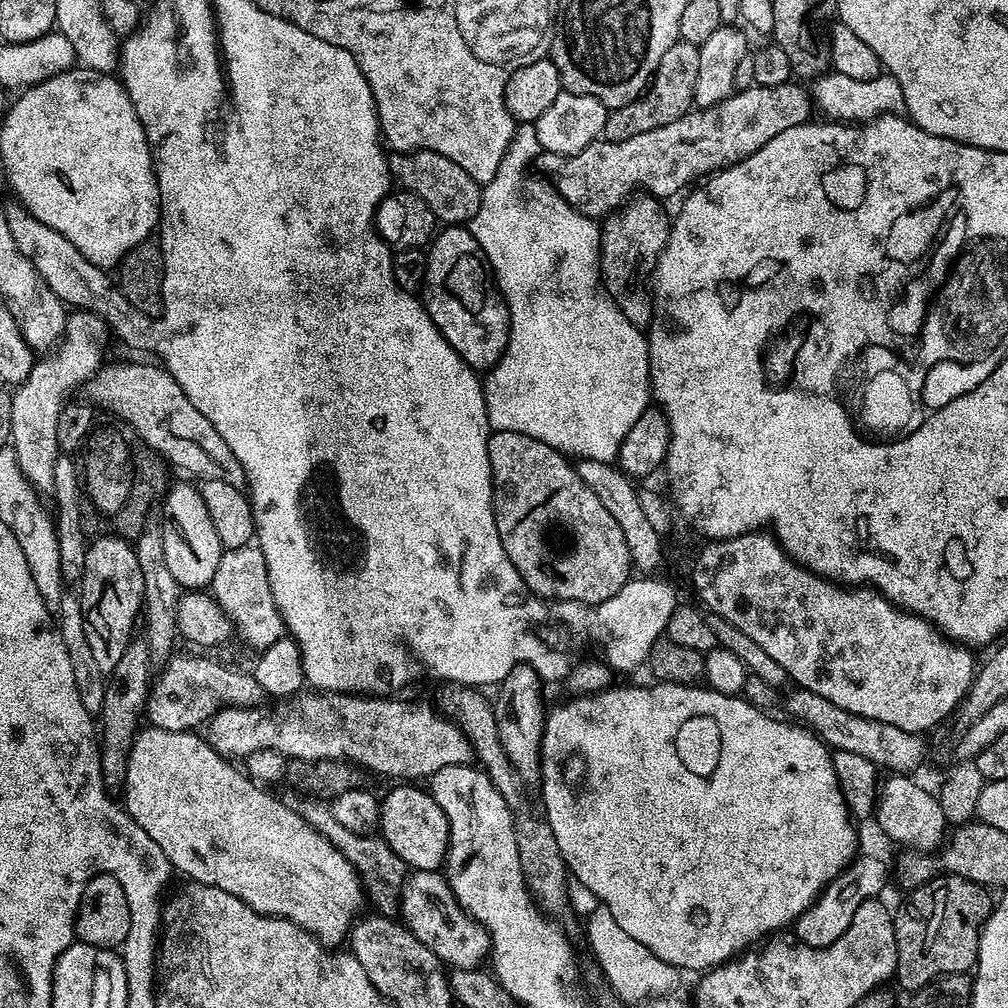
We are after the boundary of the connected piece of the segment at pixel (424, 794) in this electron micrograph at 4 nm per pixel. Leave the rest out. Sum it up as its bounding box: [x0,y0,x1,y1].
[378,786,448,872]

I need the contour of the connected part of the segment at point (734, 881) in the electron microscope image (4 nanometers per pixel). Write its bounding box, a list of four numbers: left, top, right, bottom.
[538,682,858,974]

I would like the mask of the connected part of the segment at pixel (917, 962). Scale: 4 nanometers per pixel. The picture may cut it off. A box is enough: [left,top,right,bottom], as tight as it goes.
[893,876,994,992]

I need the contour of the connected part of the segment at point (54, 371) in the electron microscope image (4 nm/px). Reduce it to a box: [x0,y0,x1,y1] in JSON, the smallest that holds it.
[10,310,110,493]

